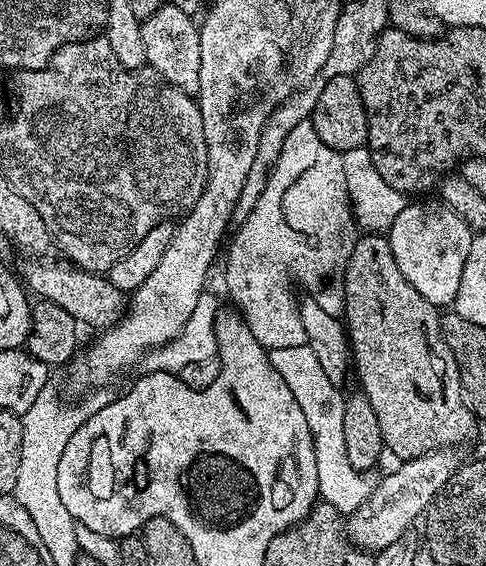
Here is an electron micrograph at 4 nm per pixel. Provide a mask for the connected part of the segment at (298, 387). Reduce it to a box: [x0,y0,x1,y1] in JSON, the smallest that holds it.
[268,344,359,515]

